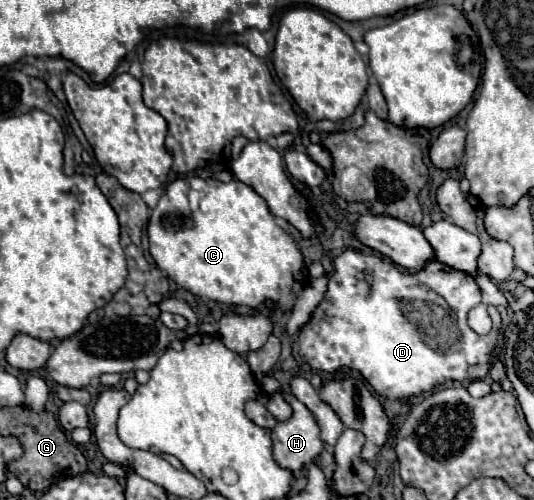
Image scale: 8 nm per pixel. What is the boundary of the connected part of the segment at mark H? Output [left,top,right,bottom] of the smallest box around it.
[273,392,323,472]

